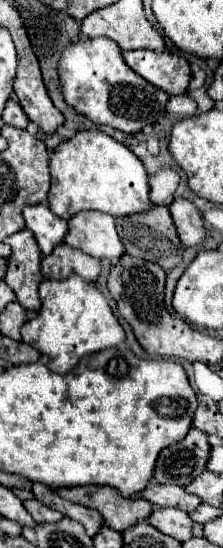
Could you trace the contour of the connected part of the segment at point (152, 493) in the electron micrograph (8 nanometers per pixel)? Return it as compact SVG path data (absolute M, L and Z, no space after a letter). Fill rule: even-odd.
M149 484L143 492L135 494L143 500L149 500L155 506L173 506L173 508L181 508L185 512L193 510L199 506L199 498L193 494L187 494L181 486L167 486L167 484Z

